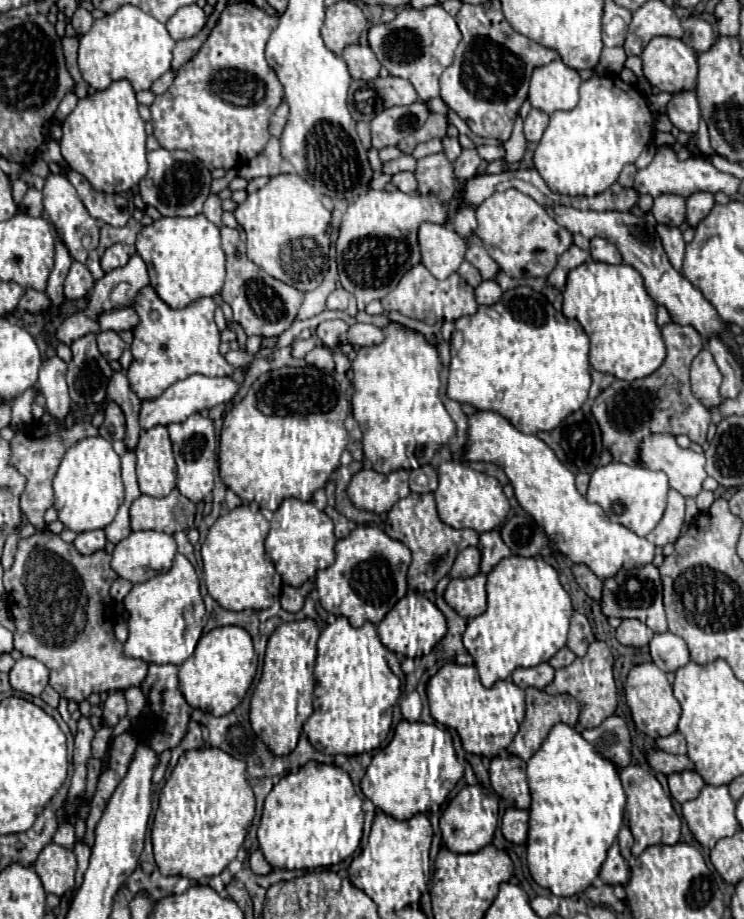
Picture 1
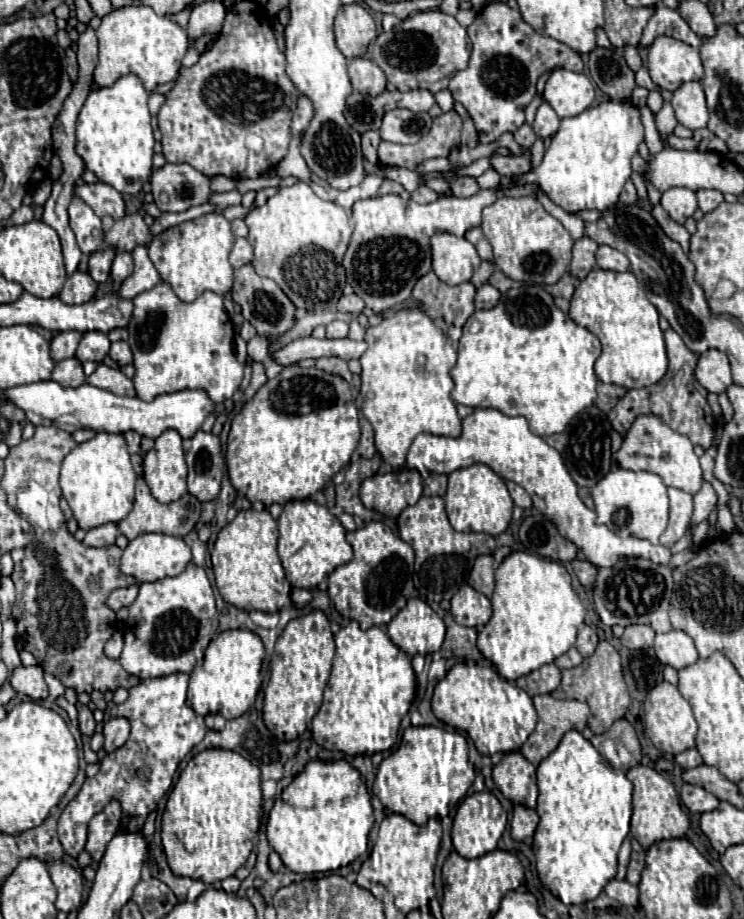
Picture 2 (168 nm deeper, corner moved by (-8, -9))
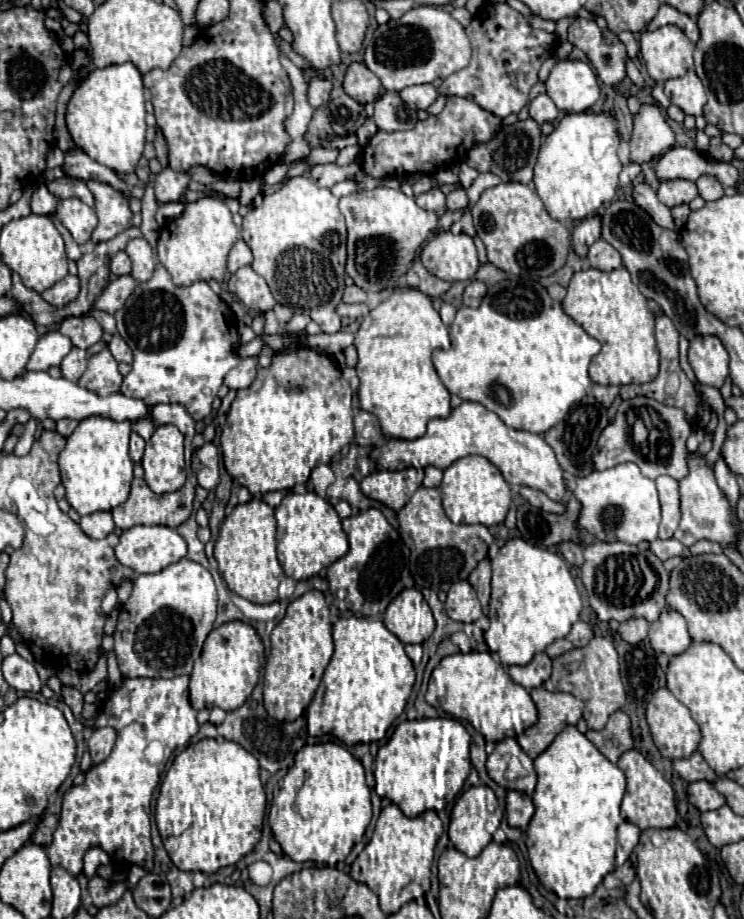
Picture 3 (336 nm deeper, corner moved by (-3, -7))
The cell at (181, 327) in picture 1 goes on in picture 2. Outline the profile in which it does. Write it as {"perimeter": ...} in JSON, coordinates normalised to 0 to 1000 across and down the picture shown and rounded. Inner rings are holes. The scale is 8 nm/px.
{"perimeter":[[[224,307],[179,324],[181,337],[171,353],[179,381],[179,418],[190,435],[249,422],[273,424],[289,440],[308,435],[327,413],[327,396],[316,387],[316,357],[300,335],[300,322],[273,318],[259,329],[243,329]]]}

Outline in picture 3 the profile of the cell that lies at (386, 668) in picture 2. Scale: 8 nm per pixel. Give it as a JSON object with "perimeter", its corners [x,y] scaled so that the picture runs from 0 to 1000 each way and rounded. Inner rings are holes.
{"perimeter":[[[473,668],[470,672],[457,672],[449,679],[446,718],[438,725],[438,731],[433,736],[433,742],[422,762],[410,774],[417,801],[422,803],[430,803],[435,799],[452,801],[452,805],[457,805],[465,812],[497,810],[497,807],[513,805],[522,799],[527,786],[543,775],[556,740],[559,740],[559,733],[556,733],[551,716],[543,709],[543,701],[513,677],[477,668]]]}

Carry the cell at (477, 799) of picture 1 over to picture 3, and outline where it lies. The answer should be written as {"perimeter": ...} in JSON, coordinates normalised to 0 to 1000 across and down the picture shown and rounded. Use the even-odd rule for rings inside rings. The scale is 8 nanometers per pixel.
{"perimeter":[[[634,855],[629,857],[616,873],[610,875],[605,886],[605,901],[602,901],[602,910],[605,916],[613,921],[613,925],[624,927],[626,931],[642,931],[656,916],[661,916],[661,908],[668,903],[677,884],[672,879],[669,869],[660,857],[656,855]]]}

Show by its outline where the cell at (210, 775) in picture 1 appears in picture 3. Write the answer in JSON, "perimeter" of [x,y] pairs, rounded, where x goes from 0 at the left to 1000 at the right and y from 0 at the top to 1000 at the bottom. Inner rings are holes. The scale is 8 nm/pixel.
{"perimeter":[[[274,803],[242,818],[223,840],[210,873],[210,897],[220,923],[237,945],[247,949],[288,951],[301,942],[317,940],[344,921],[344,916],[349,914],[355,879],[358,862],[349,851],[347,827],[317,807],[298,803]]]}

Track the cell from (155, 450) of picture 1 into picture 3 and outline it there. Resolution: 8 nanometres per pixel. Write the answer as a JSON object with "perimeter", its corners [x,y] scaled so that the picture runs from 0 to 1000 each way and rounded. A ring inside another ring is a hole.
{"perimeter":[[[212,464],[196,483],[194,498],[194,522],[210,538],[237,535],[250,524],[247,507],[247,474],[231,464]]]}

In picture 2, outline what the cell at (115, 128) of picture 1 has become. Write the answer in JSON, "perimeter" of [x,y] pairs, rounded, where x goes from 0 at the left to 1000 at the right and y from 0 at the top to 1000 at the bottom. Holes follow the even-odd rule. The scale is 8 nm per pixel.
{"perimeter":[[[168,81],[152,94],[125,98],[103,128],[103,168],[114,172],[117,185],[122,185],[136,198],[149,200],[155,207],[168,211],[184,211],[206,187],[203,174],[206,174],[208,150],[203,141],[203,124],[198,118],[198,109],[200,109],[200,100],[192,96],[190,85],[181,81]]]}

